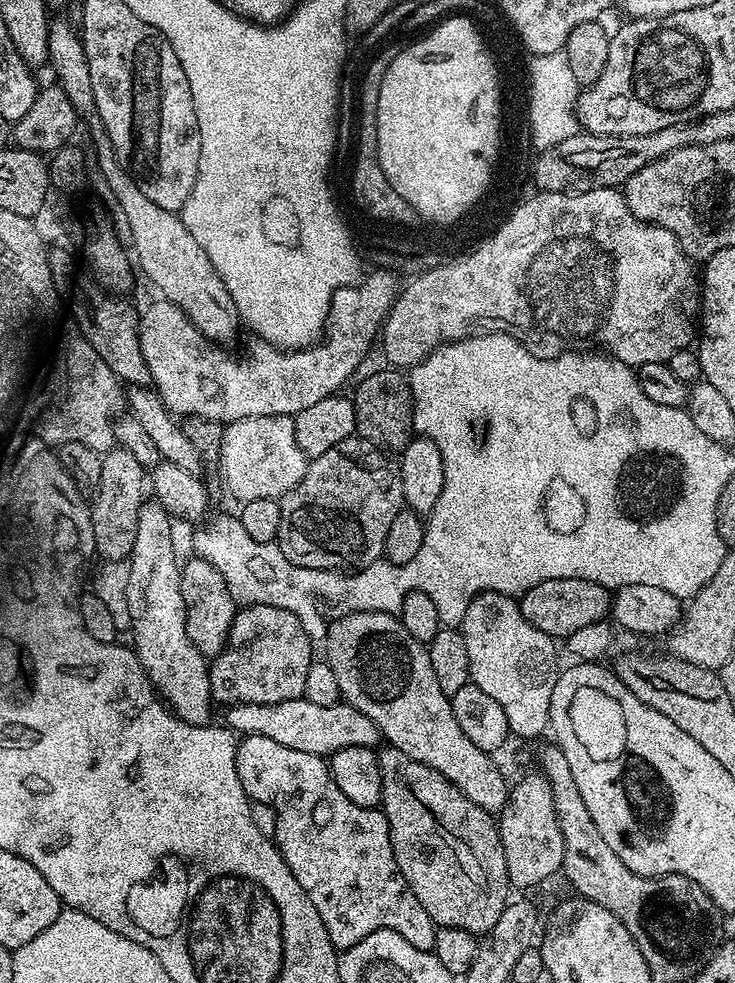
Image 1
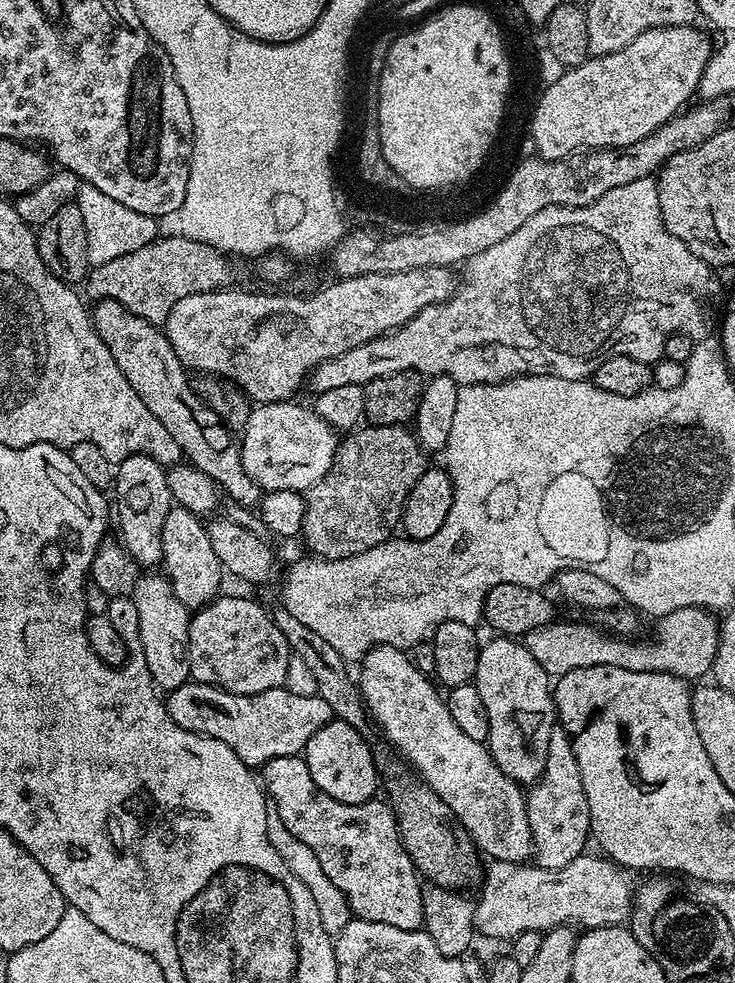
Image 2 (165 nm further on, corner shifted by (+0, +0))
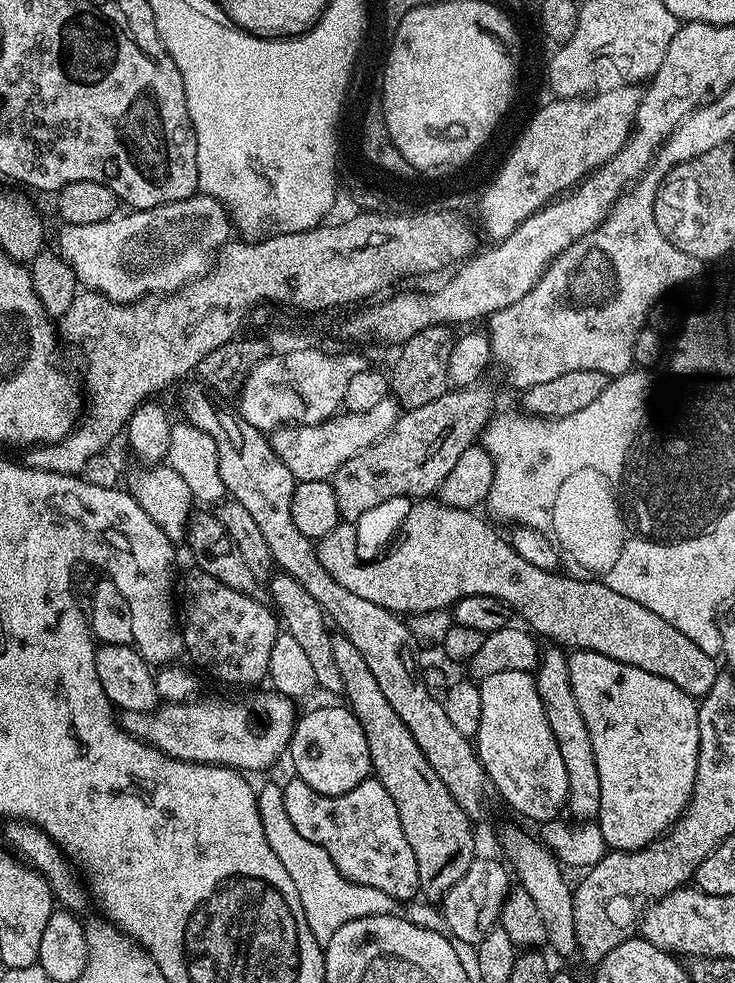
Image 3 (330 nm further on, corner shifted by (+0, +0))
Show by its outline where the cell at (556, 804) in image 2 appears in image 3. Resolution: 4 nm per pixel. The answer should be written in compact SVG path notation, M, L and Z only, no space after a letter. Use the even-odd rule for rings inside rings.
M548 646L543 649L540 663L534 669L534 683L538 690L540 706L546 710L548 731L554 734L556 749L562 754L566 781L566 808L580 822L592 822L599 817L602 782L598 782L598 762L594 762L594 746L590 746L590 730L582 722L582 710L574 698L574 686L570 686L570 666L565 649Z

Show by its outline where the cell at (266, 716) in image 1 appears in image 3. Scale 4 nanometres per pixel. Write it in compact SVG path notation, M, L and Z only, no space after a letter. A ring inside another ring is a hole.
M275 690L256 692L248 704L211 704L189 699L183 703L164 702L155 712L120 712L118 723L137 740L152 744L160 752L191 764L219 764L245 774L268 768L289 751L296 729L298 711L289 697Z

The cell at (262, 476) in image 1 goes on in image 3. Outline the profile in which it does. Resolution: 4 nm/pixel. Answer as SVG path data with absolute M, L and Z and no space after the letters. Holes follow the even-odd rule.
M389 398L378 402L371 410L363 414L344 412L323 420L320 424L289 424L271 433L272 448L286 462L286 470L290 470L297 482L301 480L328 480L336 475L350 458L354 458L362 450L366 450L374 442L381 440L396 421L400 419L402 409L395 399Z

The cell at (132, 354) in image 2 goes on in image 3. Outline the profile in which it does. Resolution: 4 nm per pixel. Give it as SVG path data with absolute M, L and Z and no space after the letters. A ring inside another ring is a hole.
M207 391L204 392L193 394L192 401L188 404L186 420L195 428L200 428L206 434L210 434L210 438L214 438L214 442L218 446L218 470L222 474L225 493L231 499L238 501L254 517L254 523L258 525L258 530L266 537L266 546L270 546L275 567L283 575L293 576L295 580L302 582L302 586L306 586L306 591L314 597L314 602L320 604L320 609L324 611L325 617L335 627L336 624L340 627L337 628L339 635L350 638L350 642L354 642L354 647L361 652L366 666L370 666L371 672L374 673L374 679L377 680L382 694L386 694L386 699L390 701L390 706L394 706L398 718L402 718L402 722L406 722L406 730L410 730L410 734L414 734L414 742L418 742L422 754L426 754L426 762L430 762L430 766L434 766L434 774L438 774L438 778L442 778L442 782L446 782L446 790L450 790L454 802L458 802L458 806L462 806L468 819L479 822L491 810L492 803L497 803L496 787L486 774L480 757L476 755L473 741L467 736L458 734L458 729L450 723L450 718L446 718L443 704L439 704L427 694L421 676L422 668L416 665L418 640L413 629L409 625L407 628L400 621L403 619L397 613L386 610L382 606L374 606L374 602L366 602L366 598L358 598L358 594L350 594L350 590L346 590L346 586L338 586L338 582L334 582L334 578L330 578L330 574L326 574L326 570L322 570L322 562L318 562L316 557L315 543L308 540L306 534L302 534L302 530L298 530L298 526L294 526L294 514L290 514L290 502L294 498L294 490L298 482L292 477L290 470L286 470L286 462L282 462L282 458L278 458L278 454L272 448L271 439L263 432L253 431L251 433L252 456L244 456L245 429L238 419L237 413L235 411L227 412L224 408L216 408L215 402L211 400L213 397Z

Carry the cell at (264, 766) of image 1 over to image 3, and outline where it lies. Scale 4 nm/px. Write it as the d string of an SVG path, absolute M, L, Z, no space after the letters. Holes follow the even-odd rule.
M292 778L289 784L283 785L284 809L294 822L294 830L302 834L302 838L314 842L314 846L322 846L326 854L334 862L342 875L354 883L361 883L362 886L372 886L375 889L385 891L398 901L415 901L420 892L420 879L418 878L418 862L414 862L414 850L410 850L410 842L406 842L406 834L402 834L402 818L398 818L398 806L394 806L394 798L386 794L386 786L375 778L369 778L354 786L341 796L327 796L318 794L306 782L299 778Z

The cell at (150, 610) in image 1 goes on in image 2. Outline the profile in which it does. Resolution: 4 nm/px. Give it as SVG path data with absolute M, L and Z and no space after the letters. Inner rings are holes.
M131 456L118 465L114 472L114 520L120 523L118 539L133 561L140 564L159 565L162 554L162 522L174 507L173 498L167 486L165 465L153 456Z

